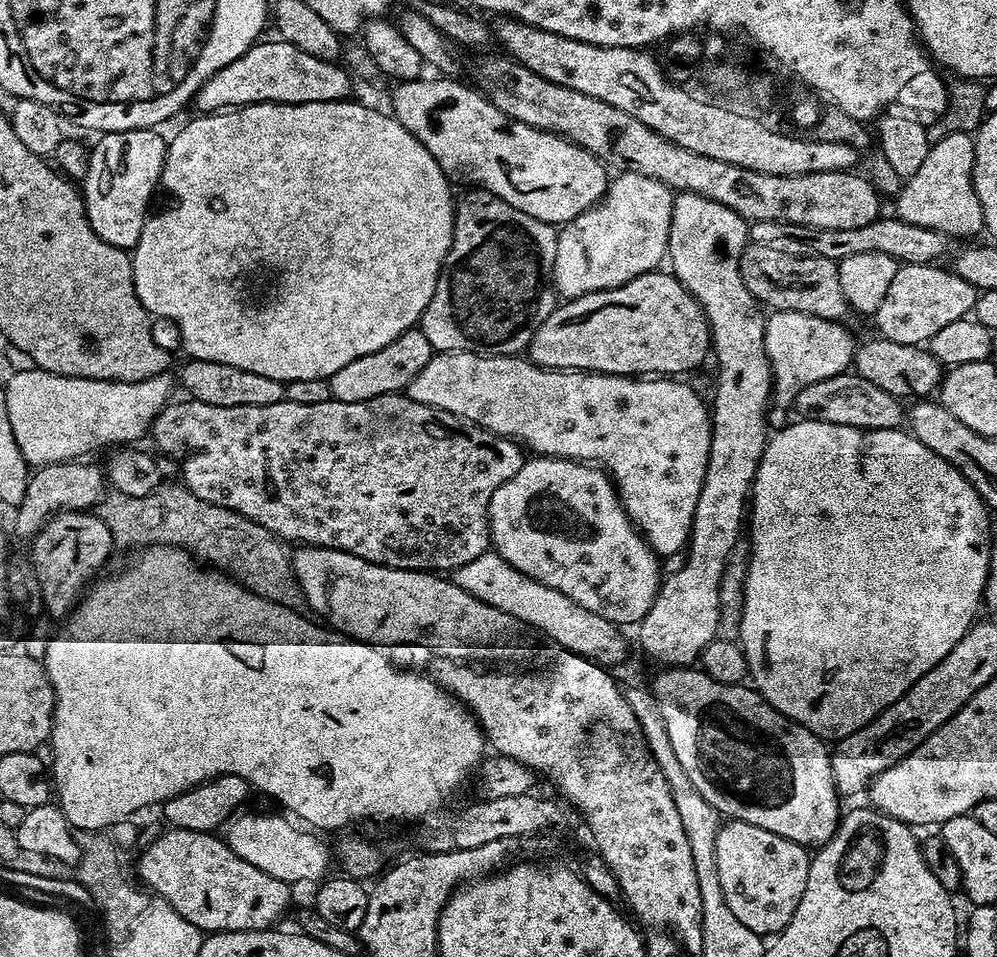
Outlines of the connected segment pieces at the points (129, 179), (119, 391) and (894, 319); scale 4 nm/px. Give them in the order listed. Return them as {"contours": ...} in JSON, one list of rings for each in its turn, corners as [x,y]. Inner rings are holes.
{"contours":[[[[126,128],[123,130],[108,130],[103,133],[104,136],[95,145],[94,143],[90,148],[90,155],[88,157],[88,172],[84,176],[82,181],[82,195],[84,197],[84,209],[88,212],[88,221],[90,226],[94,230],[94,234],[98,234],[98,238],[102,238],[102,242],[110,242],[110,246],[118,246],[125,250],[131,250],[135,248],[138,238],[142,234],[142,226],[144,221],[148,219],[150,215],[150,209],[148,209],[148,203],[152,200],[152,195],[155,194],[156,188],[158,192],[158,185],[160,184],[160,175],[164,172],[164,160],[168,156],[168,146],[165,137],[159,136],[159,131],[150,128]]],[[[34,367],[25,372],[12,372],[9,380],[3,385],[6,390],[6,410],[10,418],[10,426],[14,428],[14,438],[18,442],[18,446],[22,450],[22,458],[26,458],[29,466],[43,466],[45,464],[63,464],[65,462],[75,461],[77,458],[84,458],[87,452],[92,452],[95,448],[104,448],[107,444],[111,446],[132,446],[149,435],[152,427],[152,421],[156,415],[163,410],[164,405],[173,399],[172,384],[174,388],[174,380],[171,375],[155,376],[154,378],[146,378],[140,382],[110,382],[109,380],[91,380],[90,378],[70,378],[69,376],[59,376],[58,374],[50,374],[44,372],[38,367]]],[[[900,264],[892,273],[890,290],[882,298],[882,306],[874,313],[876,328],[883,339],[903,344],[919,344],[931,340],[946,322],[965,319],[975,309],[977,288],[955,271],[948,272],[936,264]]]]}

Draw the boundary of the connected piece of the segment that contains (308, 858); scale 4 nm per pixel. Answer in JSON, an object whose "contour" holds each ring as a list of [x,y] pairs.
{"contour":[[[239,816],[227,825],[226,839],[230,850],[234,850],[238,858],[250,862],[250,866],[258,866],[258,870],[270,874],[270,878],[278,878],[289,886],[297,886],[303,880],[320,882],[329,875],[328,867],[334,864],[334,856],[328,853],[315,831],[305,830],[291,819],[283,820],[280,816]]]}

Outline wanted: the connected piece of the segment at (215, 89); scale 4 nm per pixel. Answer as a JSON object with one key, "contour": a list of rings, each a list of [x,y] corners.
{"contour":[[[273,38],[269,44],[253,44],[242,58],[223,64],[194,97],[194,104],[201,113],[244,108],[248,104],[305,104],[306,102],[330,102],[343,100],[354,86],[347,69],[339,63],[322,61],[312,54],[303,53],[298,47],[281,38]]]}

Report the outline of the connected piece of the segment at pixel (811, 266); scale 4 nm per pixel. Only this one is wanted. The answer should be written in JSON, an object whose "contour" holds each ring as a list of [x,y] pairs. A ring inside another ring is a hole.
{"contour":[[[749,243],[740,253],[740,269],[746,290],[750,290],[753,298],[769,309],[814,314],[823,320],[843,321],[844,315],[849,315],[848,300],[840,281],[840,265],[835,260],[789,250],[775,243],[770,246]]]}

